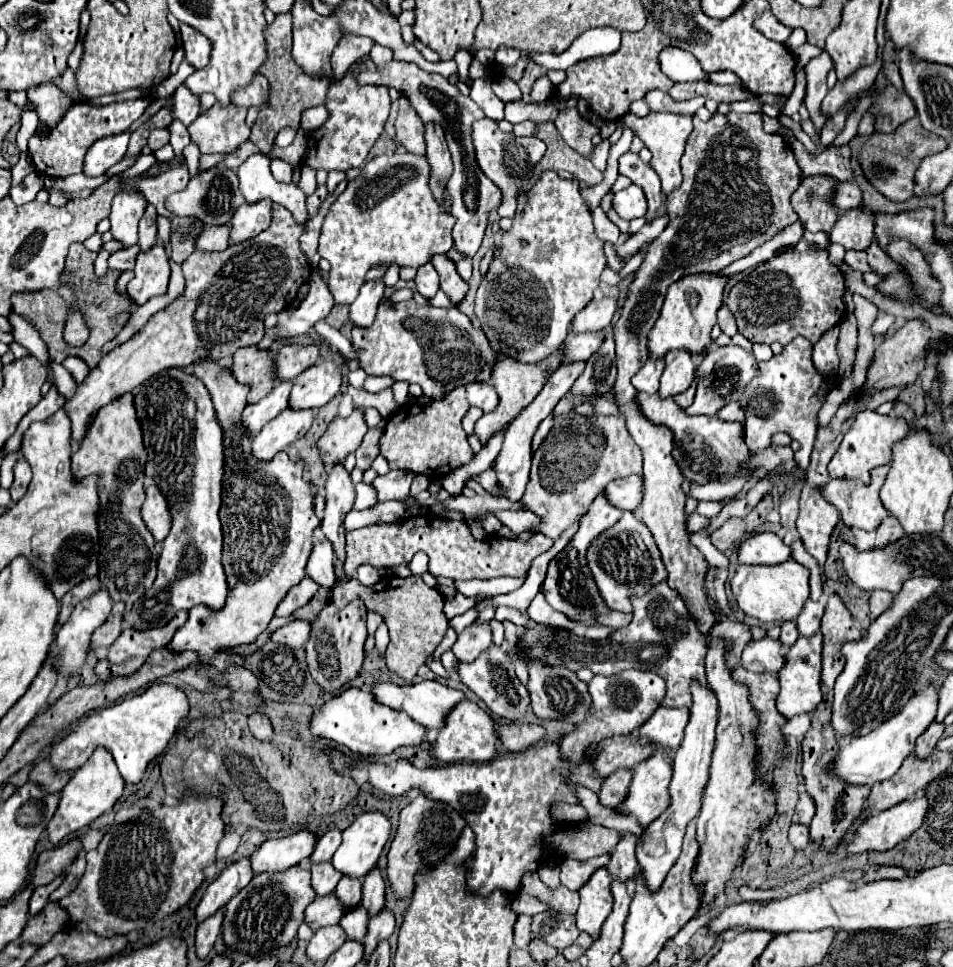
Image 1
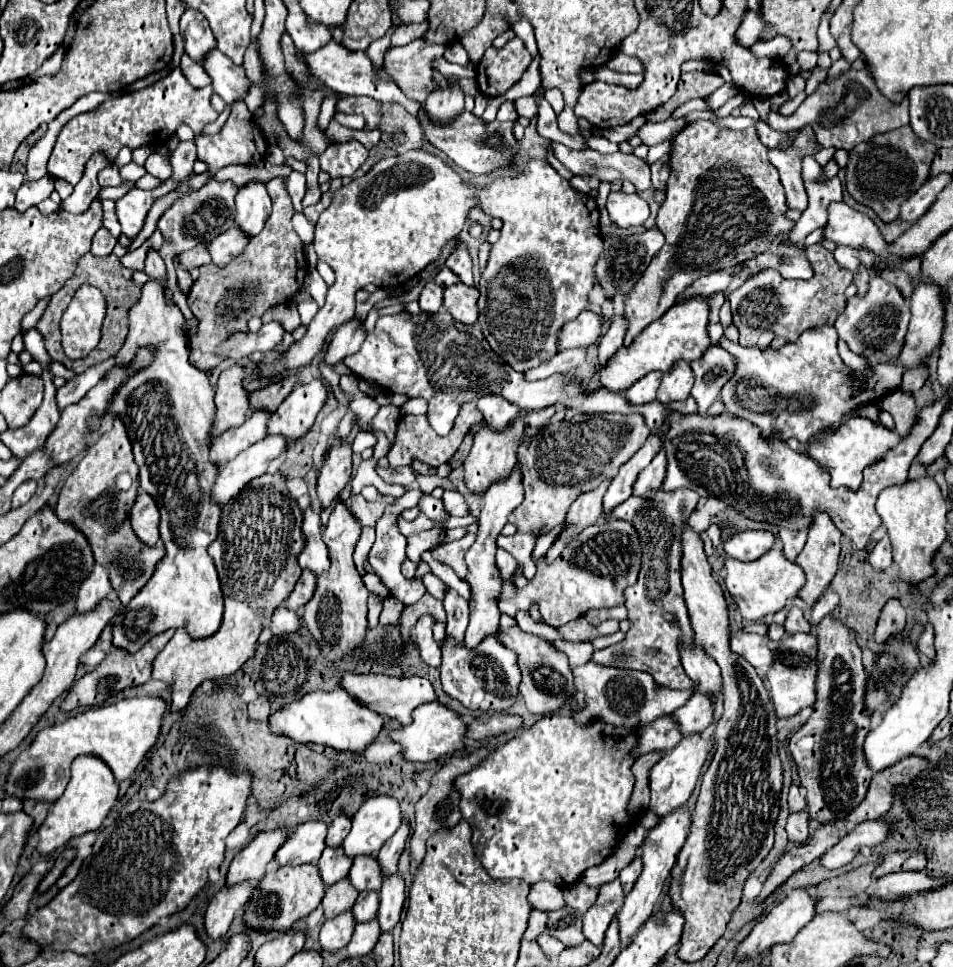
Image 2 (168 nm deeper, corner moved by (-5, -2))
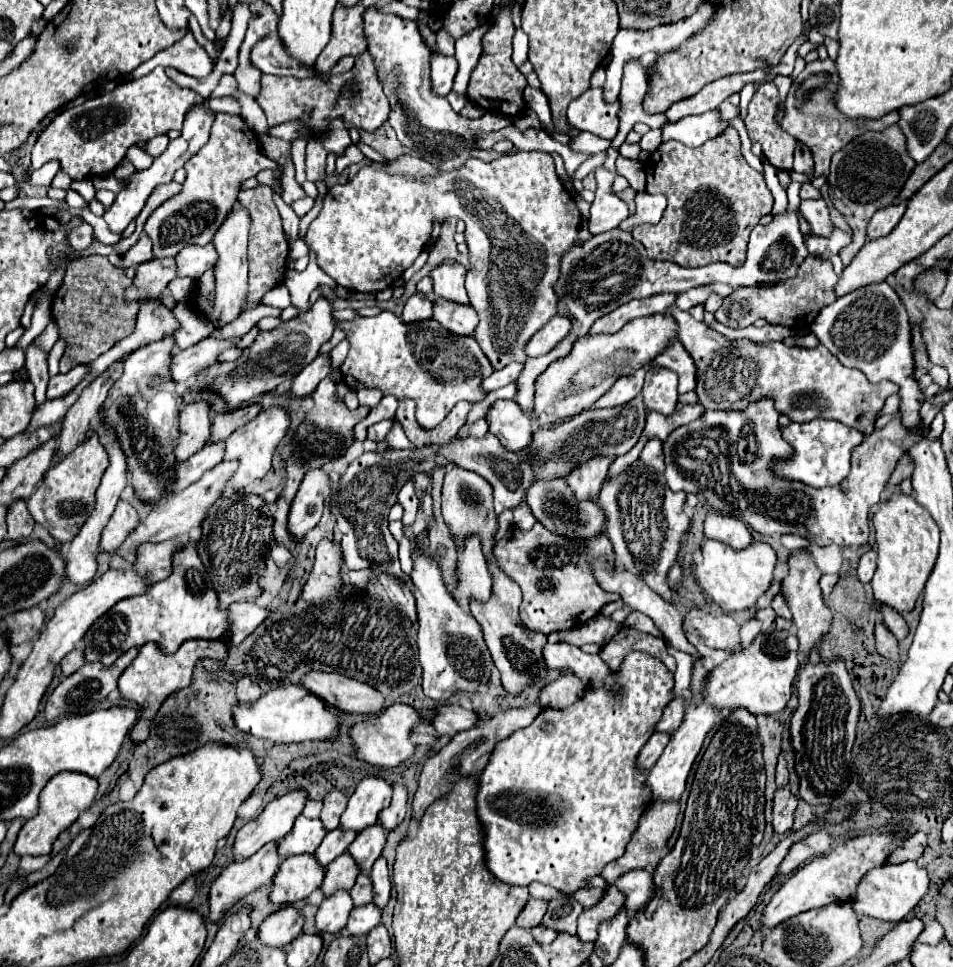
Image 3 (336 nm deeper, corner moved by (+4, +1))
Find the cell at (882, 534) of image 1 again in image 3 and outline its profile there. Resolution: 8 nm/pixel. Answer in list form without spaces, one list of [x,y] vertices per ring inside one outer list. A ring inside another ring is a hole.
[[[870,549],[868,553],[864,553],[860,557],[860,565],[858,565],[858,577],[860,577],[860,581],[868,583],[872,579],[874,571],[876,571],[876,551]]]

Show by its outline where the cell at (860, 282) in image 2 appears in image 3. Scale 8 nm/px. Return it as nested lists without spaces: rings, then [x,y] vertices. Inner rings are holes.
[[[890,125],[884,131],[868,131],[850,141],[832,157],[830,175],[828,175],[832,203],[840,213],[844,213],[850,227],[854,229],[852,243],[840,251],[844,265],[848,265],[854,259],[854,255],[864,247],[866,227],[870,217],[878,209],[890,205],[896,199],[896,195],[900,195],[914,165],[916,163],[908,155],[906,139],[898,125]]]

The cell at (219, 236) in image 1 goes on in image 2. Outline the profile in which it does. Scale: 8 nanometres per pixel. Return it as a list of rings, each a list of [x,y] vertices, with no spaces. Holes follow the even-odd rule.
[[[195,246],[193,250],[187,250],[185,254],[181,254],[179,258],[177,258],[177,262],[179,262],[179,266],[183,268],[183,270],[193,270],[193,268],[199,268],[199,266],[203,266],[203,264],[209,264],[209,252],[205,250],[205,246]]]

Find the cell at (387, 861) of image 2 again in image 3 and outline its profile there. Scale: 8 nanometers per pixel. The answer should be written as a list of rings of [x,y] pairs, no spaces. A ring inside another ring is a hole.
[[[394,785],[392,803],[390,803],[390,807],[386,807],[380,813],[378,821],[386,831],[392,831],[394,827],[398,827],[402,823],[404,815],[406,815],[406,787],[404,785]]]

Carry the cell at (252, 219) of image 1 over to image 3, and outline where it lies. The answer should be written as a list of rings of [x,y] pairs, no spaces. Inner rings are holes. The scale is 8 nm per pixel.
[[[212,243],[200,247],[200,245],[188,245],[176,255],[178,263],[178,277],[192,277],[198,279],[204,271],[212,269],[216,265],[216,247]]]

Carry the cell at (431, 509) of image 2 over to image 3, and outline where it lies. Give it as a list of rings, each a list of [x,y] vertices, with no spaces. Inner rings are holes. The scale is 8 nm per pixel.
[[[404,483],[404,487],[398,493],[398,503],[404,507],[402,523],[404,523],[404,527],[410,527],[416,521],[419,507],[419,500],[416,493],[414,493],[414,485],[412,483]]]

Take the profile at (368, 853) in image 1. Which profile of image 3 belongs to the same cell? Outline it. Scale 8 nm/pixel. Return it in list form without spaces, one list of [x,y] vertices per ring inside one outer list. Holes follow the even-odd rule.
[[[364,777],[354,795],[348,799],[348,807],[342,813],[340,827],[354,829],[356,833],[364,827],[372,827],[378,821],[378,815],[388,807],[392,799],[392,787],[382,777]]]

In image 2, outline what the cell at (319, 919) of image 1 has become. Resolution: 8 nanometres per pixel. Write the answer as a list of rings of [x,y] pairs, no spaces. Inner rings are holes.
[[[341,878],[341,882],[337,882],[337,886],[329,886],[325,892],[325,898],[321,902],[321,906],[325,908],[325,918],[335,918],[343,910],[351,908],[353,902],[357,900],[357,894],[359,892],[353,888],[349,878]]]

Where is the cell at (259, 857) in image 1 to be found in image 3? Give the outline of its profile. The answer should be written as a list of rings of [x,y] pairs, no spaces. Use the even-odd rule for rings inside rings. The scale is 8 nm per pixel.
[[[300,815],[292,827],[292,831],[278,841],[278,855],[282,859],[290,855],[304,855],[314,853],[318,843],[324,839],[326,831],[320,823],[320,819],[306,819]]]

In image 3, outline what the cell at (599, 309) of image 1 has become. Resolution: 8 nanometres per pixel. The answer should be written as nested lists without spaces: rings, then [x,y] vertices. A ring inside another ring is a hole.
[[[556,315],[552,321],[548,321],[526,345],[528,357],[542,357],[548,351],[552,351],[564,337],[568,337],[572,331],[572,319],[568,315]]]

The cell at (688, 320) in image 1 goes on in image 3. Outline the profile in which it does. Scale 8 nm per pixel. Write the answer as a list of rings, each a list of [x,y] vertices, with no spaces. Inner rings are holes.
[[[668,313],[648,315],[634,319],[632,323],[624,325],[620,333],[614,335],[590,335],[580,337],[570,355],[552,363],[538,379],[536,379],[536,401],[534,413],[540,417],[540,425],[560,423],[572,415],[578,415],[584,409],[590,409],[620,375],[630,375],[644,365],[650,365],[668,343],[676,339],[676,321]]]

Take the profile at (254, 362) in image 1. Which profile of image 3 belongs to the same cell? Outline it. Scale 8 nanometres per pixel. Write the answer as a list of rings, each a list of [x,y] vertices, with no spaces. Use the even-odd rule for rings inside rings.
[[[202,399],[202,401],[194,401],[190,405],[184,405],[182,411],[180,411],[180,433],[182,437],[178,439],[178,445],[176,445],[176,461],[186,461],[192,453],[200,451],[208,441],[210,441],[210,435],[212,435],[212,403]]]

